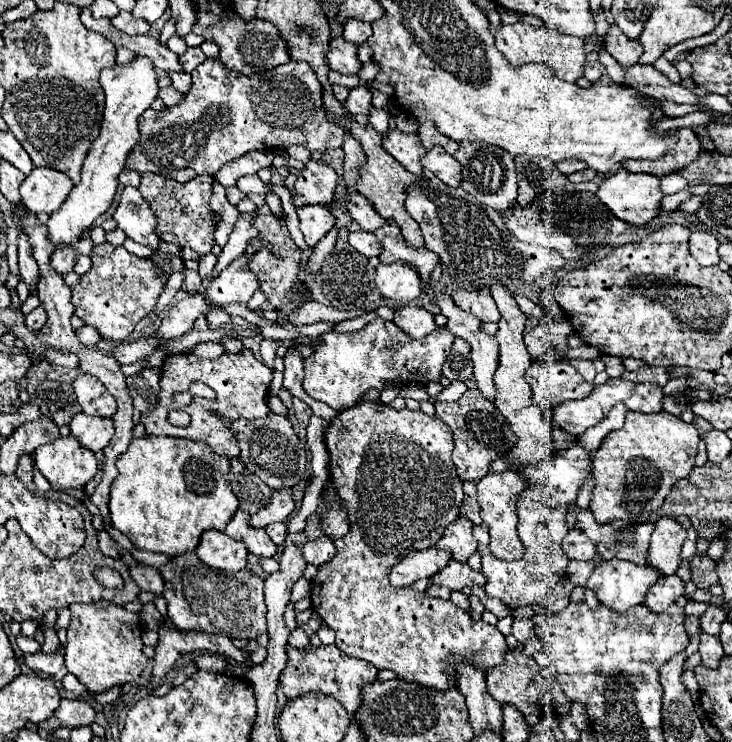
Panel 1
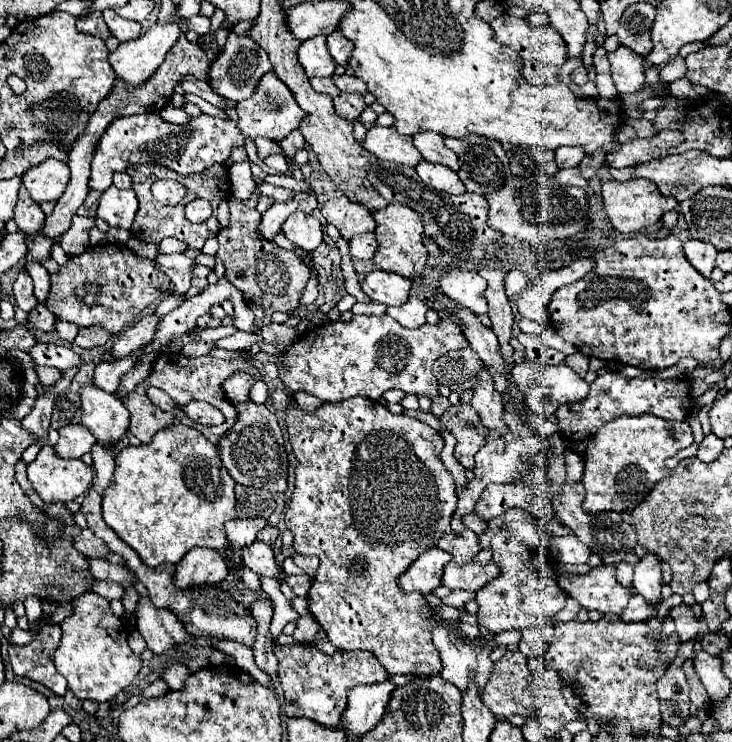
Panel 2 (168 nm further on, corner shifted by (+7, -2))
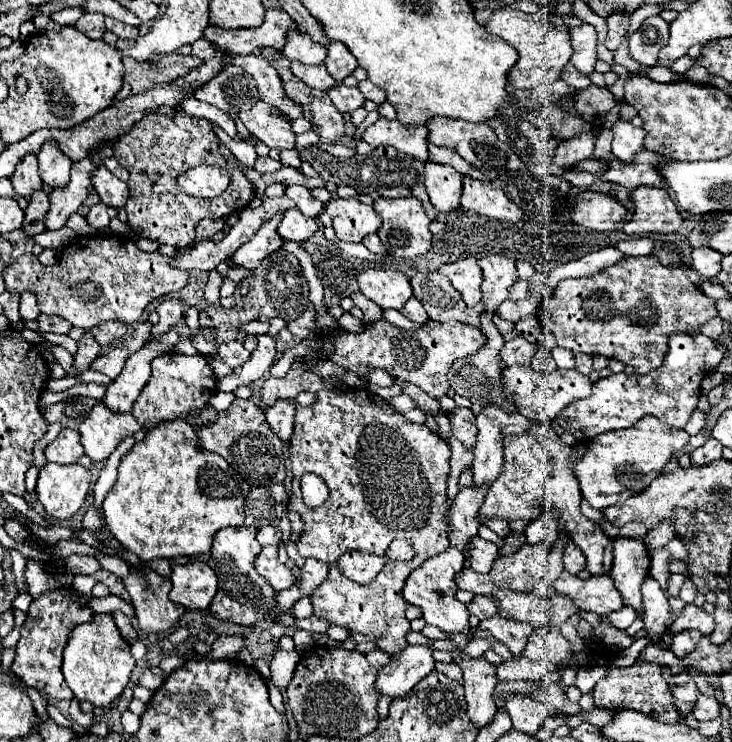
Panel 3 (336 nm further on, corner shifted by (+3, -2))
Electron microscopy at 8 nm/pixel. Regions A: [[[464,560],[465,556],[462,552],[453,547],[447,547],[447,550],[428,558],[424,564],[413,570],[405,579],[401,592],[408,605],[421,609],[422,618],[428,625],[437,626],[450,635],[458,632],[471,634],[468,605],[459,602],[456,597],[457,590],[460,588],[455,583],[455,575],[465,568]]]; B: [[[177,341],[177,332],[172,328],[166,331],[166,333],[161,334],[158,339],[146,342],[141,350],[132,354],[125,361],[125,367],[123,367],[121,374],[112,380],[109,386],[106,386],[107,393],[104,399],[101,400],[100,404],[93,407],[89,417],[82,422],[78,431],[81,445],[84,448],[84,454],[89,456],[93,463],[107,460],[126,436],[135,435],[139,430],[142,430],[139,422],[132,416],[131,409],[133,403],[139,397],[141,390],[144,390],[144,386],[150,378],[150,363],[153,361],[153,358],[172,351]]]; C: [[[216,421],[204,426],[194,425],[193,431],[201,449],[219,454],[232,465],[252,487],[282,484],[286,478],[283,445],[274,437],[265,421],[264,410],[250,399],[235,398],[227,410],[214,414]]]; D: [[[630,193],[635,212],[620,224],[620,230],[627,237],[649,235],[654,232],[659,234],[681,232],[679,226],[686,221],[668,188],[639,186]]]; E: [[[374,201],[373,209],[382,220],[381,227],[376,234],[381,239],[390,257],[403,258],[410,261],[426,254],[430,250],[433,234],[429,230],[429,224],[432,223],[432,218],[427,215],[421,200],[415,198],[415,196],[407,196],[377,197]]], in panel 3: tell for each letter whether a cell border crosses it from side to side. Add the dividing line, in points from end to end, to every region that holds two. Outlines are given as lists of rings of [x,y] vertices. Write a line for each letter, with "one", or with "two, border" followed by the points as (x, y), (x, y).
A: one
B: two, border (101, 402), (113, 413), (130, 413)
C: one
D: one
E: one

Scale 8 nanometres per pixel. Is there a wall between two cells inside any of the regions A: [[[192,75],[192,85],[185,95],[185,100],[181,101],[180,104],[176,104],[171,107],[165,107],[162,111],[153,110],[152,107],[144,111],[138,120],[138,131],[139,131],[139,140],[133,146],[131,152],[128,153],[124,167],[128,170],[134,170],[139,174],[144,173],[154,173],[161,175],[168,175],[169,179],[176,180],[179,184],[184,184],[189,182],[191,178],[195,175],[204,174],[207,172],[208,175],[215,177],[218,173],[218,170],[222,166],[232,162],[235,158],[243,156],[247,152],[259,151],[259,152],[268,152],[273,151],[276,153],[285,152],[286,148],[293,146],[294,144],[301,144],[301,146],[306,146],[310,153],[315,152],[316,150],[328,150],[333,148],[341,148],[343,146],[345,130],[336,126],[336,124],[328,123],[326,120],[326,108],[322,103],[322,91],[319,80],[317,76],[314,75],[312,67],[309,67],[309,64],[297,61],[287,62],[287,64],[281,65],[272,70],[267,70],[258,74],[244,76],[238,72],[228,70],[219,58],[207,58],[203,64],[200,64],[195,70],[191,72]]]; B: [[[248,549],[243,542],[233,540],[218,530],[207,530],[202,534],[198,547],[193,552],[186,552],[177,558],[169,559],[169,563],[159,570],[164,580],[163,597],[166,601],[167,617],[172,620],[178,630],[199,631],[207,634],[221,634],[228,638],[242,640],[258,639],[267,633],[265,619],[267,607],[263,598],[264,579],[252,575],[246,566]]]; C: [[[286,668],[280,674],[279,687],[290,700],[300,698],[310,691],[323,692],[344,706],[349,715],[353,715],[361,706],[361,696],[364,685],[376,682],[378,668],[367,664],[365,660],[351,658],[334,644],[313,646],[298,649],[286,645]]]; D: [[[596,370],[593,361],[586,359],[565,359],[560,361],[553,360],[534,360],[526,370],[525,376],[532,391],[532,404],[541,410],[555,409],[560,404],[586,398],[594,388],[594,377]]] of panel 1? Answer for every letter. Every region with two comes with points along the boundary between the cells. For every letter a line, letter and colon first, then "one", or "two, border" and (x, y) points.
A: one
B: two, border (195, 551), (204, 563), (216, 569), (230, 572), (245, 567)
C: one
D: two, border (568, 361), (585, 379), (592, 382)

